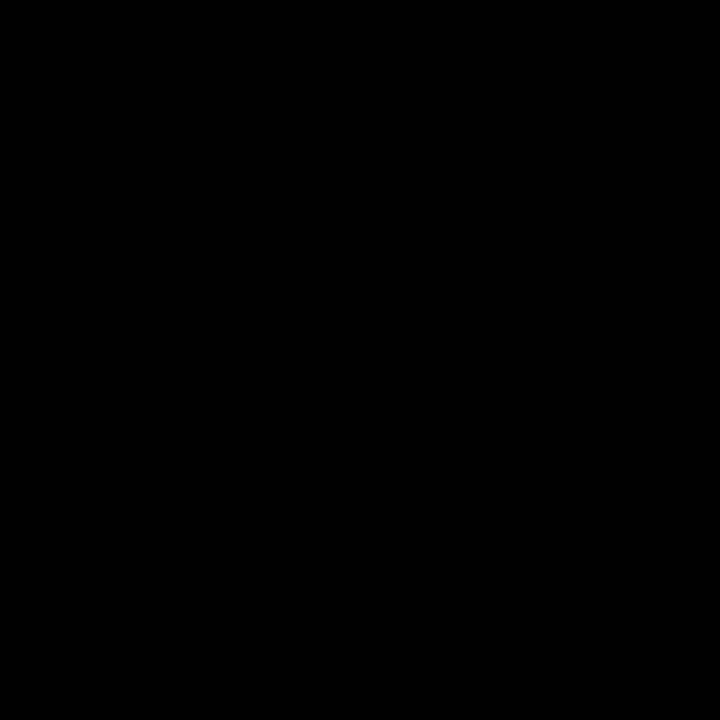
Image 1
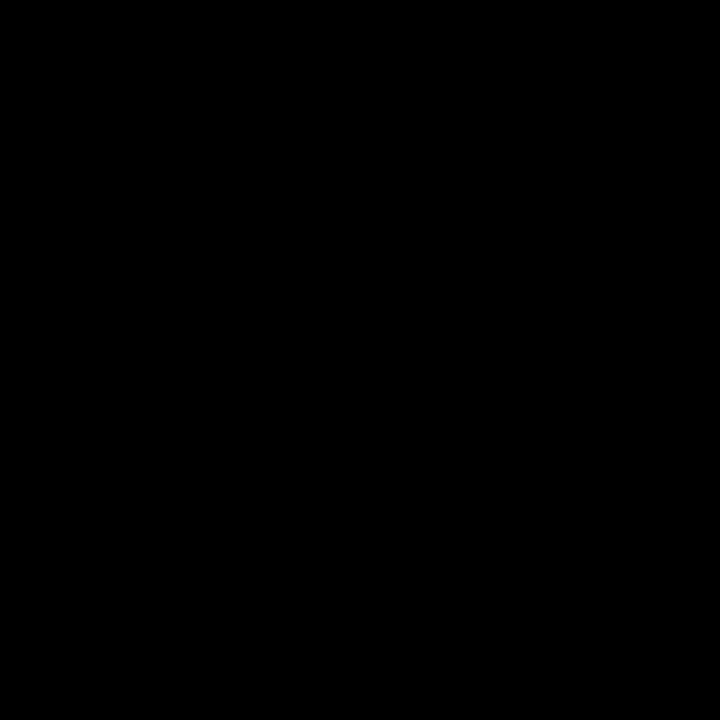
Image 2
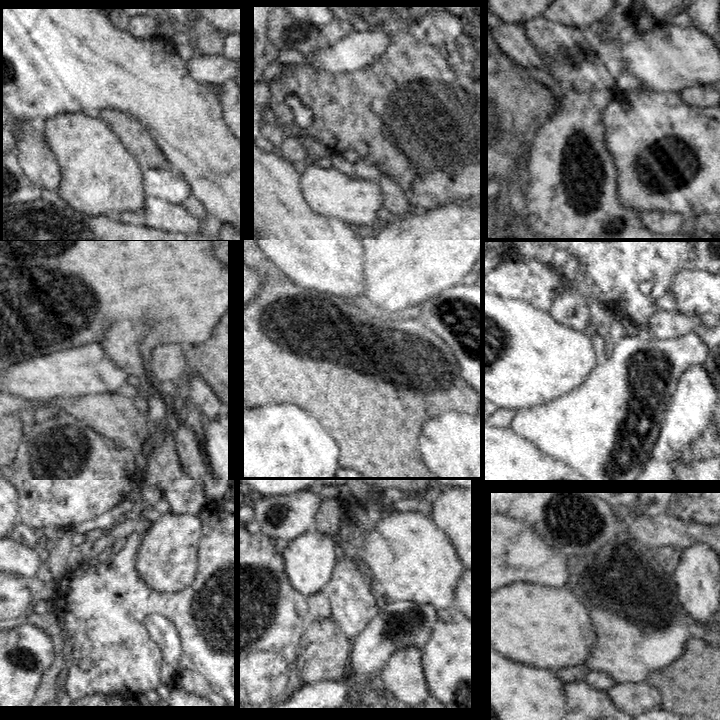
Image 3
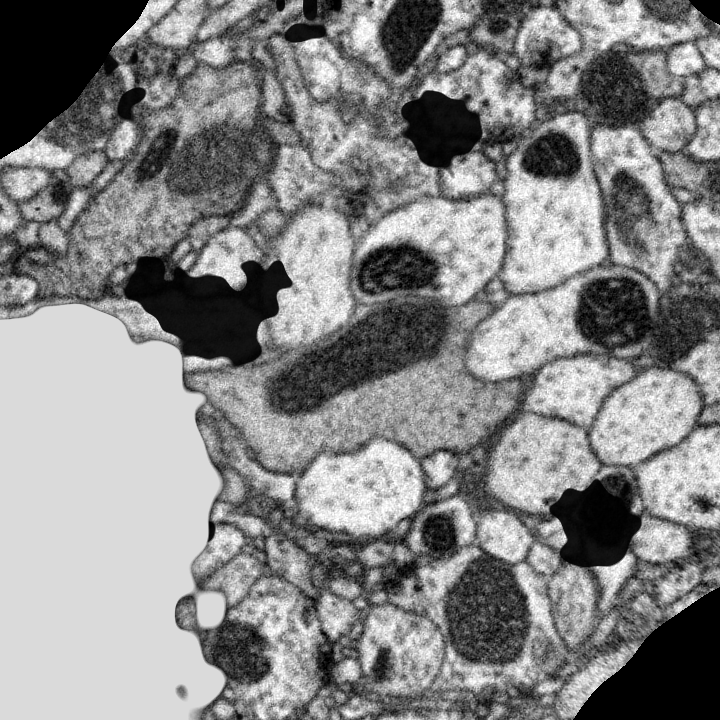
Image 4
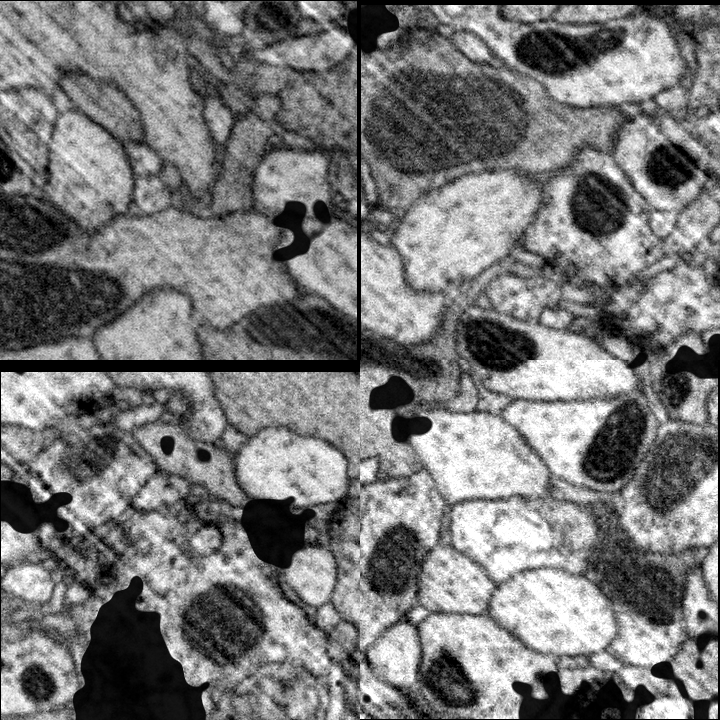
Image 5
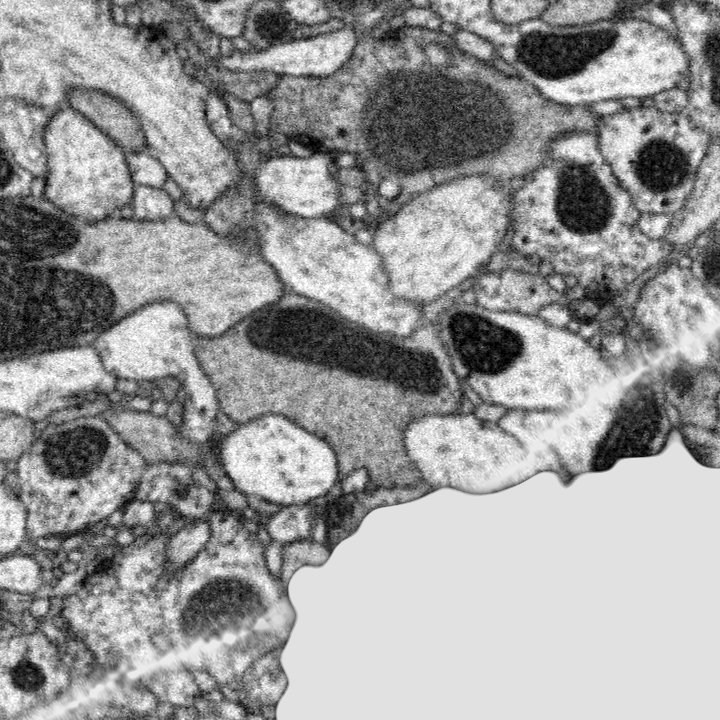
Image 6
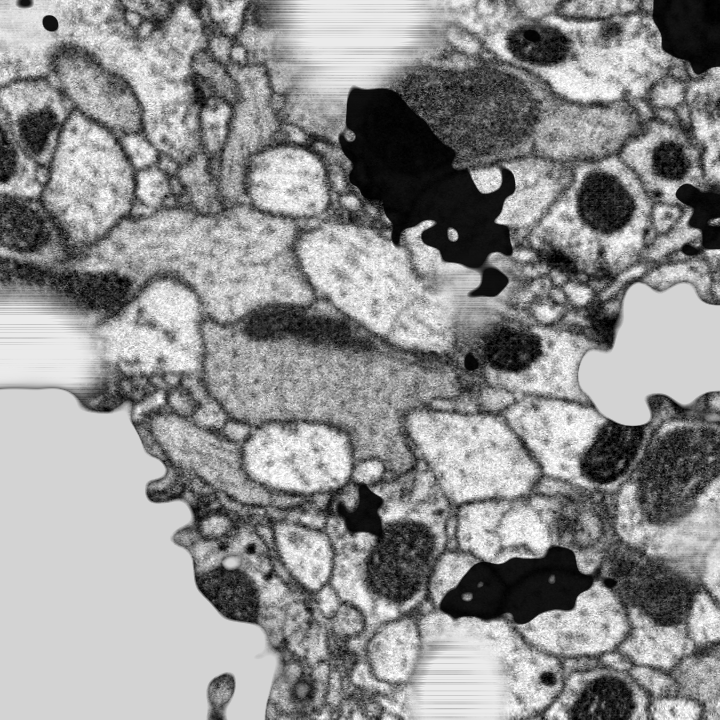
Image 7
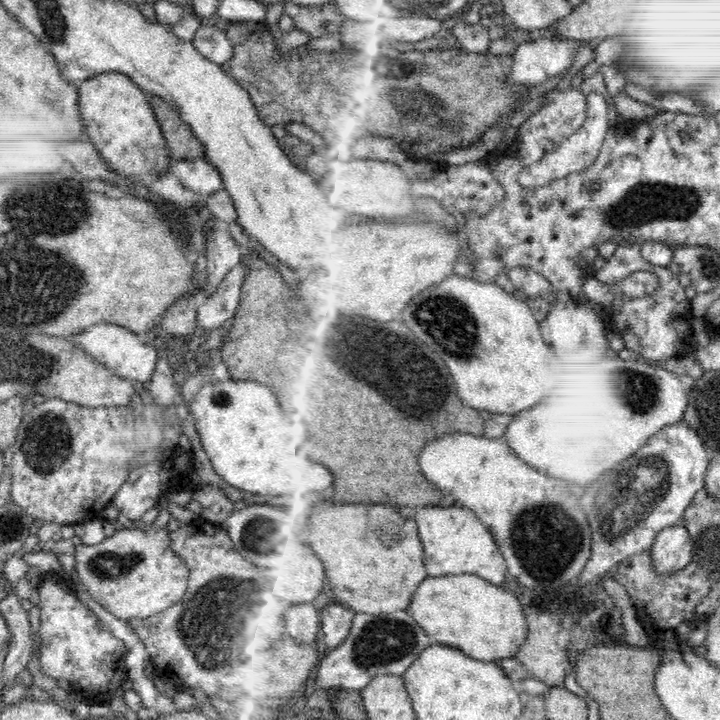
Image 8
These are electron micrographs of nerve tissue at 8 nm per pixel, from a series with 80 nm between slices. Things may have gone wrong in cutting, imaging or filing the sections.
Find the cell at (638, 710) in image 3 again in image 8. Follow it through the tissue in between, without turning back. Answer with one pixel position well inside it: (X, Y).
(562, 707)

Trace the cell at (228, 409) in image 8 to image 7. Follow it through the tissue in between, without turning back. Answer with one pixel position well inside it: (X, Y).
(301, 459)

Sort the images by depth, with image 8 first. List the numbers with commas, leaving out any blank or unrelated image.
8, 4, 3, 6, 5, 7

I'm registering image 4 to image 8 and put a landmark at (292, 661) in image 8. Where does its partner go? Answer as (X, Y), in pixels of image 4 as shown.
(575, 594)

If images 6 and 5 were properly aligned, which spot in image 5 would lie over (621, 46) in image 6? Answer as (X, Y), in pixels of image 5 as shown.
(628, 46)

